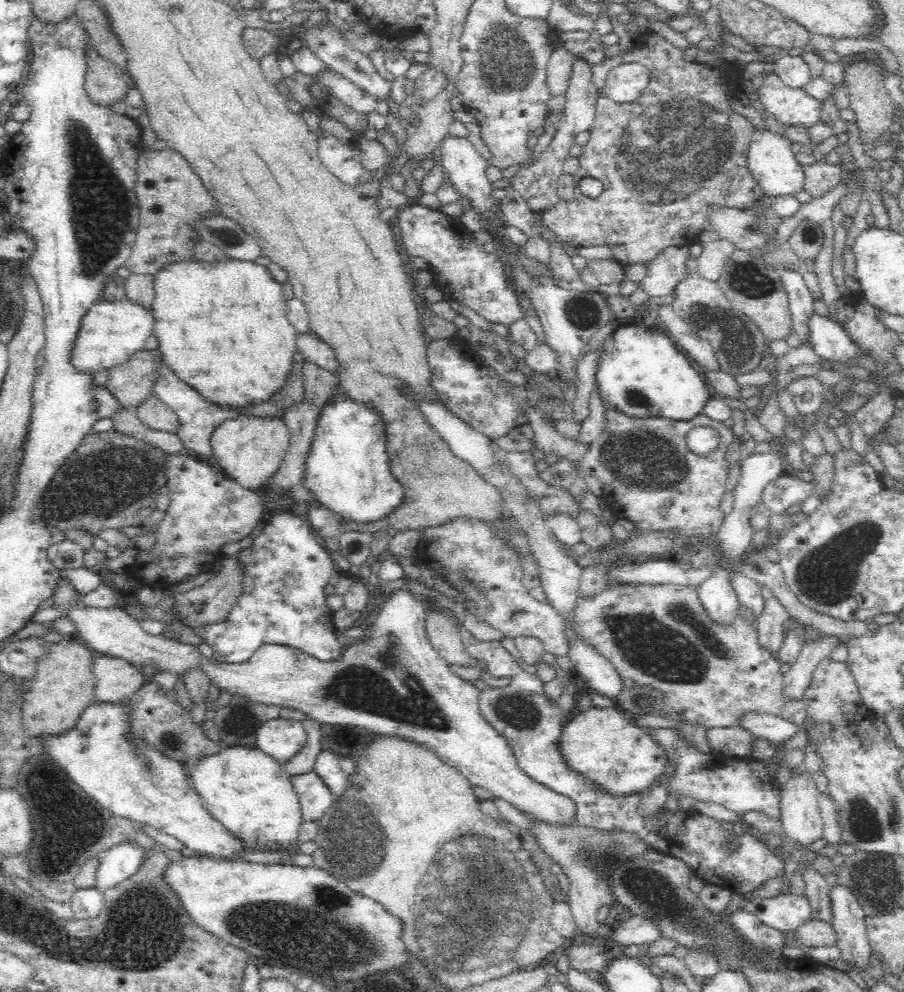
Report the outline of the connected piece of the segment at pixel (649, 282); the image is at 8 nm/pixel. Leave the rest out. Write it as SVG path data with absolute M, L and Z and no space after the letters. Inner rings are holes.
M689 247L666 249L647 267L646 279L639 285L648 296L656 299L672 295L686 273L686 256Z

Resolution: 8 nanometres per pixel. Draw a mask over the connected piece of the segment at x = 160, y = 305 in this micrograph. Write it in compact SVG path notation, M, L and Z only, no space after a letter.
M230 259L230 262L224 262L224 264L190 262L190 264L166 266L166 270L162 270L156 275L155 299L150 306L155 320L154 336L156 336L160 345L158 348L159 359L174 373L174 377L188 385L188 388L194 389L194 393L198 393L198 397L202 397L202 401L226 411L230 417L240 417L241 413L249 408L267 403L272 396L286 386L294 364L294 351L297 350L298 333L287 317L286 307L284 307L285 300L282 297L280 285L270 277L266 268L257 266L254 262L239 262L238 260Z

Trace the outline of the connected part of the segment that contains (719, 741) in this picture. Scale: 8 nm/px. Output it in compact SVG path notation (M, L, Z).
M741 726L714 728L708 730L708 740L715 754L738 756L742 759L756 759L758 738Z

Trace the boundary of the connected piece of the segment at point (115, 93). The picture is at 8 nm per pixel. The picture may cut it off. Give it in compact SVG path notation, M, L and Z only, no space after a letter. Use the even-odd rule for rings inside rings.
M90 47L84 86L92 104L110 108L112 104L124 101L128 88L132 85L126 71L102 59L95 49Z

